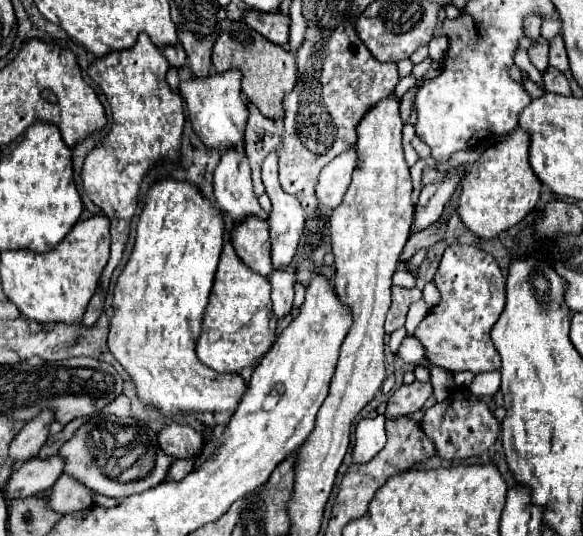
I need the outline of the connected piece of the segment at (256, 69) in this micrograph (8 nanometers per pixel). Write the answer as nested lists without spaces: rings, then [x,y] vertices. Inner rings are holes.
[[[232,22],[230,30],[222,30],[222,34],[218,36],[212,52],[214,52],[212,54],[212,66],[214,66],[214,70],[224,72],[230,66],[242,70],[242,92],[246,94],[246,98],[252,104],[258,106],[258,110],[264,116],[268,116],[272,120],[284,116],[282,98],[296,84],[294,54],[286,52],[278,44],[272,44],[262,34],[258,34],[256,30],[248,28],[244,22]]]

